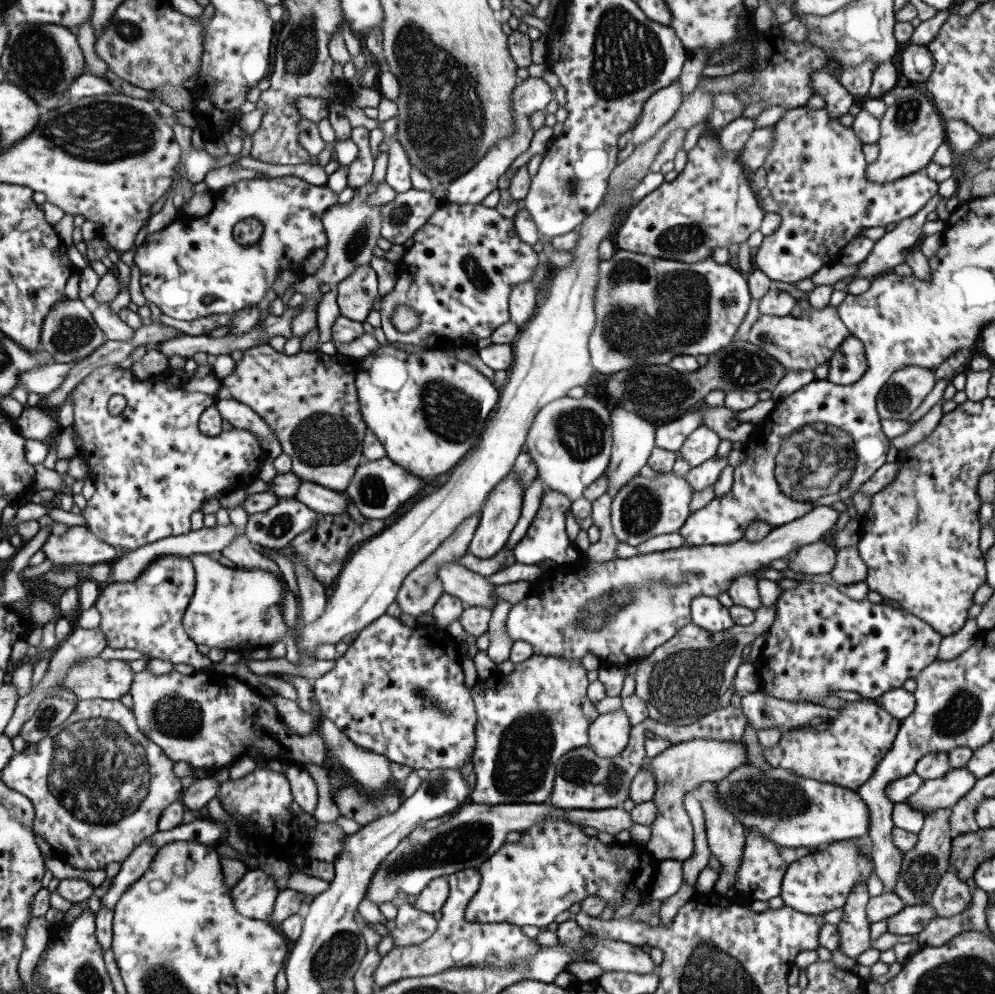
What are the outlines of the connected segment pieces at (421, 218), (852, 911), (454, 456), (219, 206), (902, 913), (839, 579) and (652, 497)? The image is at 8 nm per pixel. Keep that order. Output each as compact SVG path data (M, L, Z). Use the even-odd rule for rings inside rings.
M413 188L395 194L392 202L381 207L380 236L391 245L401 245L419 230L438 208L440 200Z
M860 880L849 891L845 904L842 906L842 916L836 924L839 942L838 950L855 960L861 952L870 948L870 924L866 915L868 901L865 880Z
M387 344L379 345L377 351L368 354L369 358L357 360L354 372L354 385L359 403L359 412L366 430L368 430L383 445L386 457L411 472L419 478L425 476L437 476L447 472L451 466L455 466L470 450L480 437L483 426L489 415L495 409L498 401L498 389L496 389L487 377L478 372L474 367L464 361L457 360L448 350L425 349L416 353L407 353ZM377 354L379 360L399 360L399 364L405 365L405 382L399 386L399 390L392 392L381 386L375 386L369 381L369 373L366 370L369 361Z
M286 173L272 179L261 180L253 178L238 180L229 186L219 189L217 196L214 196L213 207L207 215L197 218L183 217L175 219L156 232L146 233L141 244L136 246L132 262L139 270L138 281L145 302L150 306L156 306L161 313L169 316L169 318L187 320L187 322L195 320L195 318L209 316L209 314L234 313L250 304L257 304L265 292L271 289L271 285L275 282L275 278L279 276L280 270L289 270L289 272L300 277L303 261L308 257L308 254L316 248L324 248L326 246L327 239L324 228L322 227L322 216L331 206L336 205L336 203L337 196L335 196L335 193L327 185L315 186Z
M930 904L905 905L899 912L886 918L886 931L893 934L916 935L935 917L936 912Z
M856 546L835 550L833 569L829 573L832 585L838 587L839 584L845 586L845 584L864 582L866 574L867 567L859 558Z
M671 470L653 479L637 475L611 498L610 523L615 540L635 547L653 536L678 532L690 515L691 495L687 481L673 475Z

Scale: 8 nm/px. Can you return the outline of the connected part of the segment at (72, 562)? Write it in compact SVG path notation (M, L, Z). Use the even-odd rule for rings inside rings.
M40 516L40 527L53 525L45 543L39 549L54 566L87 567L96 563L113 562L121 554L116 547L101 543L87 527L67 526Z

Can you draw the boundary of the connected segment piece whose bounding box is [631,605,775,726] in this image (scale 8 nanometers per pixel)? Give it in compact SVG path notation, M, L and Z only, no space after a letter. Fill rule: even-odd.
M762 606L754 611L753 623L736 626L721 632L709 632L688 623L665 644L658 646L641 659L631 675L634 694L643 700L648 710L648 720L666 725L686 725L703 718L718 708L717 699L732 687L737 678L741 649L771 627L775 606Z

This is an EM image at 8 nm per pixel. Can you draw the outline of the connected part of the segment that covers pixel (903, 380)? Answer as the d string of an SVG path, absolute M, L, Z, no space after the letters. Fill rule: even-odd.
M904 366L891 373L876 396L880 420L906 420L933 388L934 374L929 368Z

